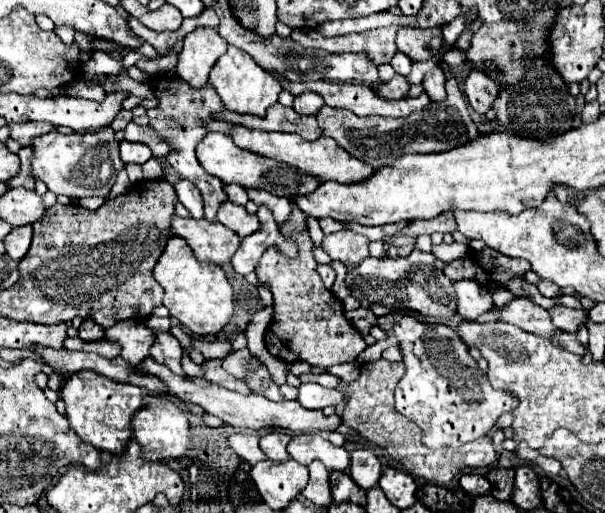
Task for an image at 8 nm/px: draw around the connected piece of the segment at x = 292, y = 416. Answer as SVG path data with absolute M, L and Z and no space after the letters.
M151 357L139 365L139 371L155 375L161 381L165 381L165 385L169 387L169 395L173 395L173 397L177 397L181 401L197 403L207 413L211 413L211 415L215 415L215 417L227 421L229 425L239 427L239 429L259 431L259 429L267 429L267 427L283 427L283 429L291 429L292 432L297 434L305 433L305 431L309 431L309 433L315 433L316 431L331 433L331 431L335 431L341 425L341 419L339 419L337 413L325 417L323 411L319 411L319 409L317 411L305 409L297 401L279 401L279 403L273 403L273 401L265 399L263 395L247 395L245 397L245 395L239 395L239 393L229 391L229 389L219 387L219 385L209 385L207 389L203 389L203 387L191 383L187 377L171 373L165 365L155 363Z

